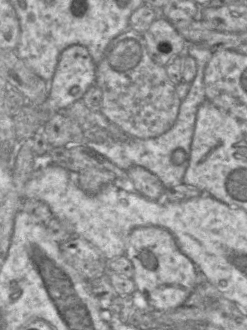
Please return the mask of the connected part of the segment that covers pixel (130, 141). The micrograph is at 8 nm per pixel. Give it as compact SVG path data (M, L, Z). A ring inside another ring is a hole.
M188 43L185 53L195 59L197 73L193 81L190 83L190 89L187 96L181 101L177 119L168 131L154 138L141 139L130 137L127 140L111 139L103 143L91 141L88 144L85 143L86 137L84 136L83 143L80 144L84 144L88 148L104 156L125 171L132 166L141 166L147 169L161 180L166 189L182 184L184 173L188 167L190 159L191 143L194 135L197 111L201 104L206 100L204 74L213 51L201 43ZM179 148L185 152L185 161L180 165L176 165L172 162L171 156L173 151Z

